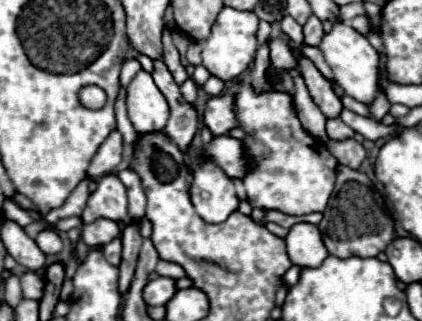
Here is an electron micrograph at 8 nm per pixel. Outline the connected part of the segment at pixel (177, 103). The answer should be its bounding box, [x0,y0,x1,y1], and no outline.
[153,60,199,180]

